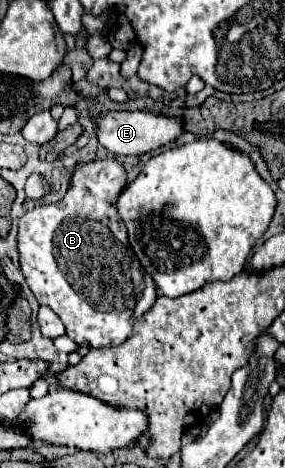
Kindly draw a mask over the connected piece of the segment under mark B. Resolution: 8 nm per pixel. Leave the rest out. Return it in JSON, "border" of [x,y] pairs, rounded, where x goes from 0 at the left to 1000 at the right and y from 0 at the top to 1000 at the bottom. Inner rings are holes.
{"border":[[[309,344],[309,348],[274,348],[260,361],[253,361],[253,378],[246,378],[246,400],[225,417],[225,425],[211,434],[175,434],[175,438],[126,438],[119,447],[91,451],[70,472],[63,472],[63,541],[70,541],[70,575],[77,575],[77,588],[91,592],[91,605],[98,613],[112,618],[119,635],[133,639],[140,652],[161,652],[175,656],[225,690],[232,699],[232,712],[239,720],[253,720],[274,737],[288,741],[309,741],[309,746],[344,746],[344,741],[386,741],[386,737],[421,737],[435,733],[442,724],[463,720],[463,703],[470,703],[470,690],[540,652],[554,626],[547,626],[547,609],[533,605],[533,592],[498,575],[491,558],[477,553],[456,519],[449,519],[449,498],[442,498],[442,481],[428,472],[428,464],[414,459],[407,451],[407,425],[414,417],[428,412],[442,395],[442,361],[421,344]]]}

